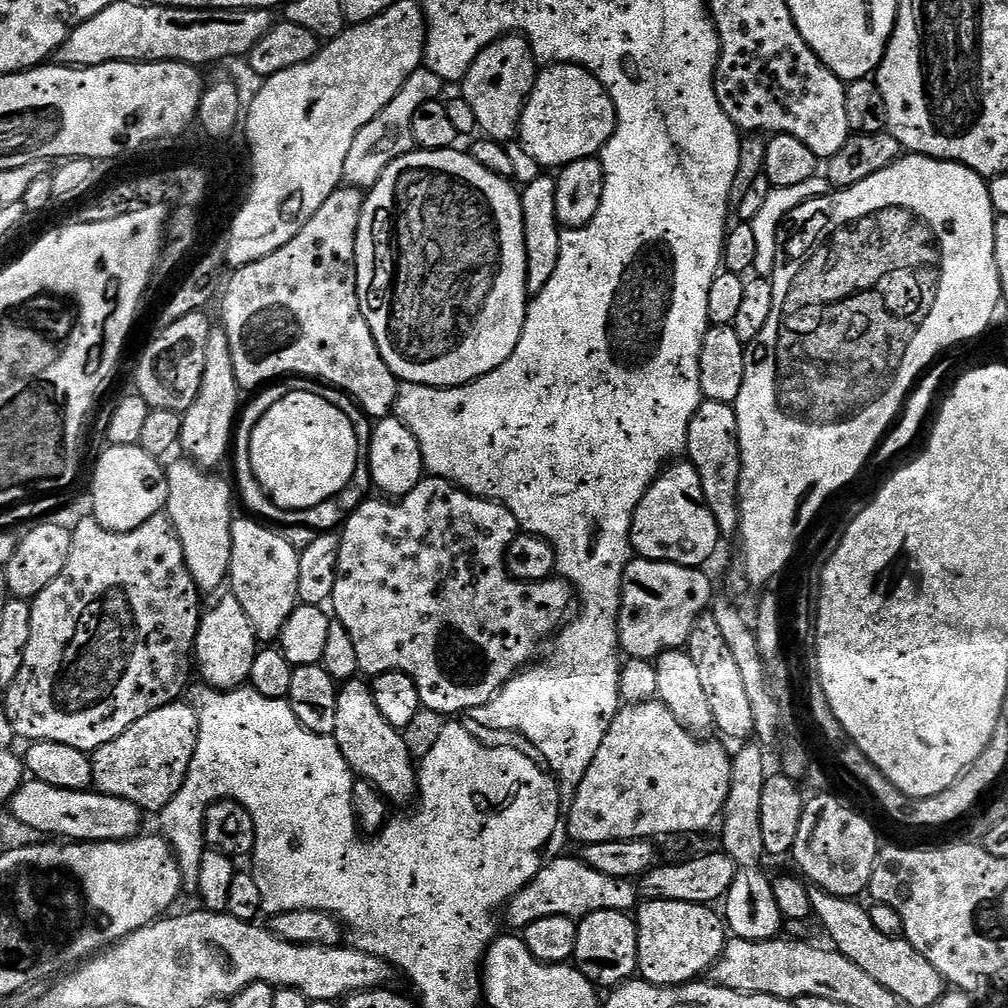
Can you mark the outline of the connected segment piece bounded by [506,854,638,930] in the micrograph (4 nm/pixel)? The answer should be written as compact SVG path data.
M561 854L554 860L547 861L542 870L514 899L506 905L509 929L522 930L530 926L530 922L538 922L538 918L556 918L569 916L571 920L581 921L585 916L598 910L618 910L631 913L637 907L638 888L631 880L610 878L610 874L602 874L594 870L583 859L576 860L569 854Z

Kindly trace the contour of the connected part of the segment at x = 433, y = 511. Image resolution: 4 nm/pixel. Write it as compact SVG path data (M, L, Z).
M425 478L421 480L410 494L399 497L395 502L384 498L369 498L360 507L352 511L344 521L339 533L340 553L338 554L338 570L334 582L334 594L330 601L331 611L336 611L335 619L346 626L346 634L350 634L354 642L354 650L358 653L358 666L365 677L371 678L383 672L401 672L406 674L418 686L420 703L425 709L443 714L463 714L472 708L490 702L502 689L507 680L511 680L517 672L533 663L532 655L536 652L540 640L555 637L562 621L564 611L573 607L574 592L563 579L549 578L539 580L537 584L527 584L525 580L516 580L504 564L504 555L521 531L519 522L506 510L504 504L493 500L483 500L480 496L471 496L462 488L457 488L449 480Z

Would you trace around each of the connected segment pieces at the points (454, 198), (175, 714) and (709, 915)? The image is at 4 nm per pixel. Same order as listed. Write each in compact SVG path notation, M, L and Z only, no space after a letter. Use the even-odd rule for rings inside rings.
M455 147L442 150L413 150L402 158L390 162L378 178L378 182L367 189L364 209L356 231L356 289L360 299L360 309L374 334L374 342L397 381L405 384L429 384L431 388L457 388L459 384L469 384L472 380L490 374L514 350L524 329L524 319L528 313L530 293L528 271L526 270L526 242L524 241L524 219L522 202L518 188L511 179L486 170L467 151L456 152Z
M188 702L167 704L150 714L146 718L138 718L130 730L118 734L114 742L106 742L92 757L92 782L97 792L104 792L114 798L122 798L126 802L134 802L145 813L159 813L178 794L182 782L188 773L190 762L194 758L194 750L198 746L198 730L200 723L196 717L196 709Z
M649 900L635 909L636 933L638 934L639 979L658 988L676 988L680 984L690 984L701 979L704 971L711 969L724 952L726 943L726 924L719 911L707 904L674 902L673 900Z

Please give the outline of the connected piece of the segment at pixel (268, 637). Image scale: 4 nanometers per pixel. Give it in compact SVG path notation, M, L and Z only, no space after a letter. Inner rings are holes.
M240 518L232 521L232 565L228 567L230 577L230 592L238 598L238 602L242 602L242 610L246 610L246 618L250 618L250 626L254 626L254 634L257 641L260 642L276 642L279 641L282 626L286 624L286 618L290 618L290 614L296 609L298 603L296 595L298 594L298 562L300 561L300 552L296 551L294 546L284 538L275 527L269 526L267 523L261 522L256 518L248 518L252 520L240 520Z

